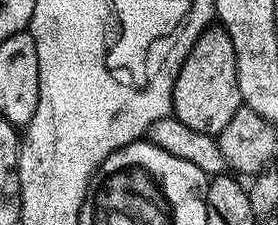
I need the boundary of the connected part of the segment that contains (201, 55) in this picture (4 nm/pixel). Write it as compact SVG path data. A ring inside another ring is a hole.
M213 24L205 28L202 36L198 36L194 48L188 49L188 55L179 63L179 67L172 93L171 113L194 132L220 135L222 128L226 128L227 122L242 104L234 44L230 44L230 36L224 31L224 27Z

